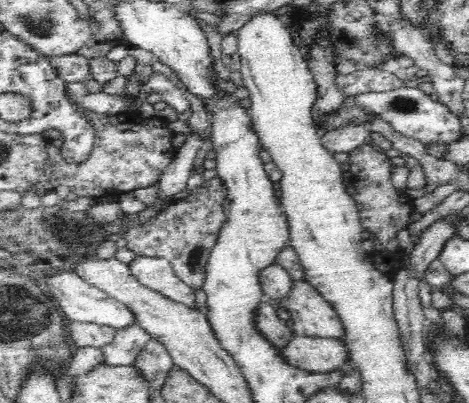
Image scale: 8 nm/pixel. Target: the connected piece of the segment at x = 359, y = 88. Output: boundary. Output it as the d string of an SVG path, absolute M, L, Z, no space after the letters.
M365 68L352 73L339 73L334 76L337 88L347 97L357 97L367 92L390 92L403 86L403 80L397 80L393 73L382 68Z

